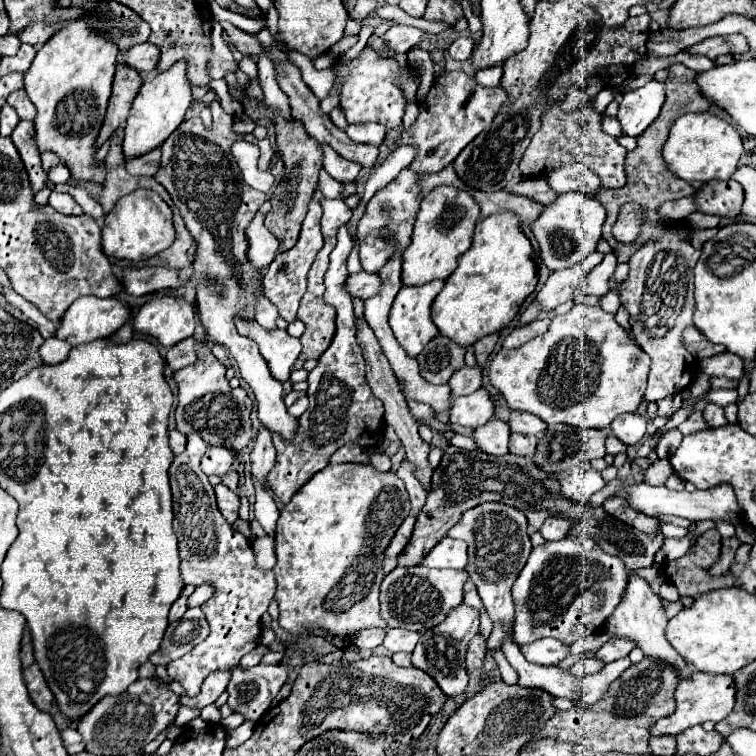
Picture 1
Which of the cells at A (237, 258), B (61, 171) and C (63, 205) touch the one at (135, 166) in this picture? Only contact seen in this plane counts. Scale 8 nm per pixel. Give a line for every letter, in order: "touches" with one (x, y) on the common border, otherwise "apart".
A: touches (160, 161)
B: apart
C: apart

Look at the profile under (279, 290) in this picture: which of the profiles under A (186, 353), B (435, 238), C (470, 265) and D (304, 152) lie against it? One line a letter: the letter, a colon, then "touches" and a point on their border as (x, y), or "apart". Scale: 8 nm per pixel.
A: apart
B: apart
C: apart
D: touches (300, 229)

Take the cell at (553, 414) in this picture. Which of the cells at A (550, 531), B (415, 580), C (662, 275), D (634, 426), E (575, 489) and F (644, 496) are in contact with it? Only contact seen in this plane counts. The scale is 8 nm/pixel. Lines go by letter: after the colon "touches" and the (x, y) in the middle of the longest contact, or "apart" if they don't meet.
A: apart
B: apart
C: touches (649, 366)
D: touches (622, 414)
E: apart
F: apart

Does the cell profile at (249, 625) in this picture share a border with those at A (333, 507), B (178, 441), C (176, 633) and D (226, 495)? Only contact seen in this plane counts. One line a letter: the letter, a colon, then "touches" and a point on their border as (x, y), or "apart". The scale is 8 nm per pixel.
A: touches (276, 582)
B: touches (184, 447)
C: touches (200, 641)
D: touches (218, 509)

